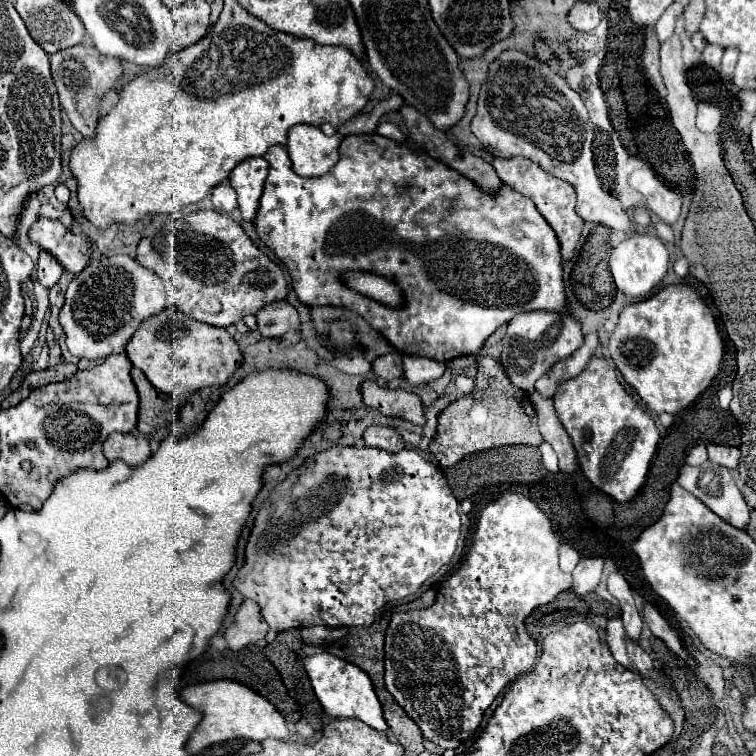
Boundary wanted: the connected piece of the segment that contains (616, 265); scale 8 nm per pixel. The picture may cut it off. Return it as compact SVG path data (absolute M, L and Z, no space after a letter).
M634 233L628 239L624 239L618 247L614 247L610 253L610 269L614 283L622 293L630 297L646 297L664 279L668 271L668 261L668 249L652 233Z

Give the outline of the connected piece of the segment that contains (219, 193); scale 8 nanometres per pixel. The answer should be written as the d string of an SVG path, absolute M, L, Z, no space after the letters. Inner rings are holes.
M222 183L222 185L216 185L212 189L212 203L218 211L224 211L224 213L230 213L238 207L236 203L236 191L228 185L228 183Z

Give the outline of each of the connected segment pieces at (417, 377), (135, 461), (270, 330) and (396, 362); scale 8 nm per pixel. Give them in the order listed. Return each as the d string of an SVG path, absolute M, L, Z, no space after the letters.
M404 355L404 377L412 385L424 385L436 381L446 371L446 365L428 357L412 357Z
M112 433L104 441L104 455L108 461L122 459L130 465L140 465L152 455L152 449L148 437L140 433Z
M288 301L266 305L264 309L260 309L256 319L262 337L280 337L290 329L300 329L298 311Z
M392 351L392 353L386 353L386 355L378 357L372 363L372 369L382 381L396 383L402 377L402 353Z

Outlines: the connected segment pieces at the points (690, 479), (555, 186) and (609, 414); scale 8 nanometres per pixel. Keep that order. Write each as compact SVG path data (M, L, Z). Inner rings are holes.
M706 461L700 467L690 467L684 465L680 475L678 475L678 483L688 489L692 495L696 495L708 509L712 509L720 519L724 519L726 523L730 523L736 529L746 529L748 519L750 519L750 511L748 505L744 501L744 495L734 479L734 475L730 473L730 469L724 469L722 465L716 465L712 461Z
M512 157L512 159L494 159L494 169L496 173L502 177L504 185L510 185L514 191L530 197L534 201L534 205L538 207L538 211L544 215L546 221L550 221L552 229L558 235L560 247L562 247L562 257L570 259L574 255L574 247L580 239L584 221L582 217L576 215L574 211L574 203L576 203L576 193L572 189L572 185L568 185L566 181L560 181L556 177L552 177L550 173L546 173L544 169L540 169L536 163L524 159L524 157Z
M590 357L578 377L560 385L554 395L554 409L576 447L578 465L590 483L620 503L630 501L646 481L660 433L650 413L618 383L614 367L604 357Z

